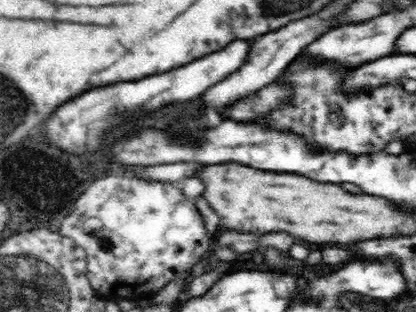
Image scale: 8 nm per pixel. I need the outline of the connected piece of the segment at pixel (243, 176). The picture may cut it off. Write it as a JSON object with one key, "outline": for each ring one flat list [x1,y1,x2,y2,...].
{"outline":[[236,162,228,164,212,164,204,166,194,178,200,178,206,186,202,198,216,210,220,216,223,228,236,232,280,232,288,230,296,238,308,240,308,242,338,242,338,244,348,244,348,240,368,240,376,236,376,232,392,232,400,220,392,220,392,212,380,204,380,200,368,200,368,196,352,196,344,192,336,184,322,184,308,180,298,174,276,174,276,172,262,172,250,166,240,166]]}

